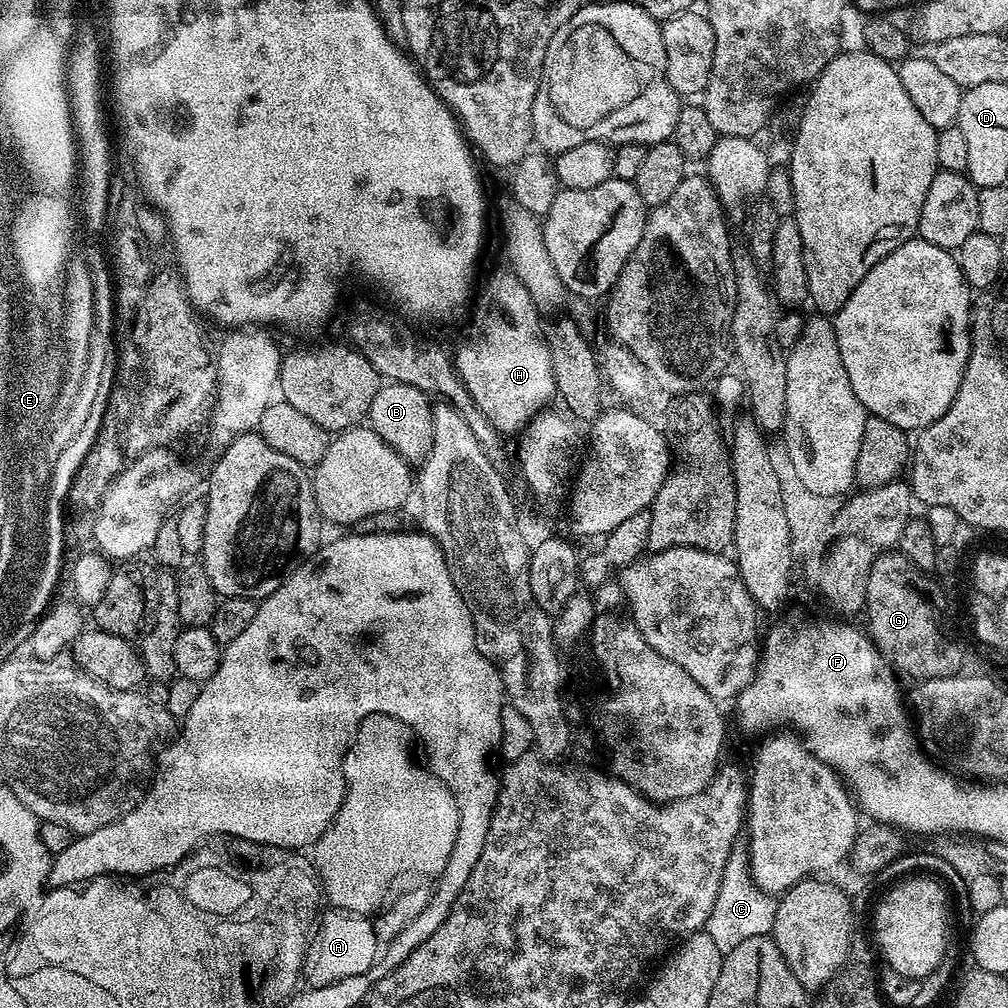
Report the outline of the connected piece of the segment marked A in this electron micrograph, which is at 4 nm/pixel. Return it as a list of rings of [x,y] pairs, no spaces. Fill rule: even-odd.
[[[328,910],[321,915],[304,959],[303,979],[309,987],[330,987],[343,978],[367,975],[370,972],[372,964],[375,965],[377,961],[380,942],[375,925],[367,920],[363,915],[339,910]]]

